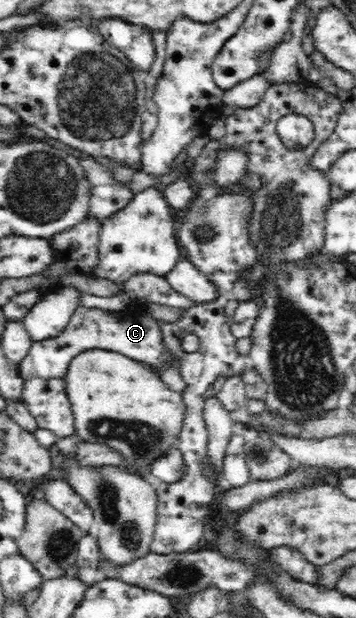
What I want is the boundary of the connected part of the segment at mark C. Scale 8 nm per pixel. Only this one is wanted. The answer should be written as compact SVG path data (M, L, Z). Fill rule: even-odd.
M132 303L130 309L115 313L100 308L78 306L72 314L69 325L58 337L32 343L28 357L16 367L20 377L24 381L35 377L63 379L67 365L75 355L96 348L126 354L126 357L144 362L153 369L158 369L164 363L176 365L177 361L165 352L159 330L161 322L154 319L142 306Z

